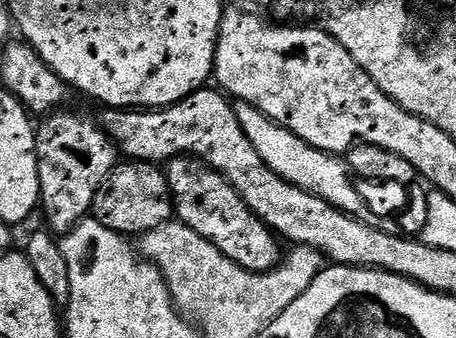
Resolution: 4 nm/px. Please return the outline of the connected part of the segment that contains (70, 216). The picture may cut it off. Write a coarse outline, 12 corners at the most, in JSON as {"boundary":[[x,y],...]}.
{"boundary":[[87,115],[35,132],[39,202],[62,237],[91,215],[121,155]]}

